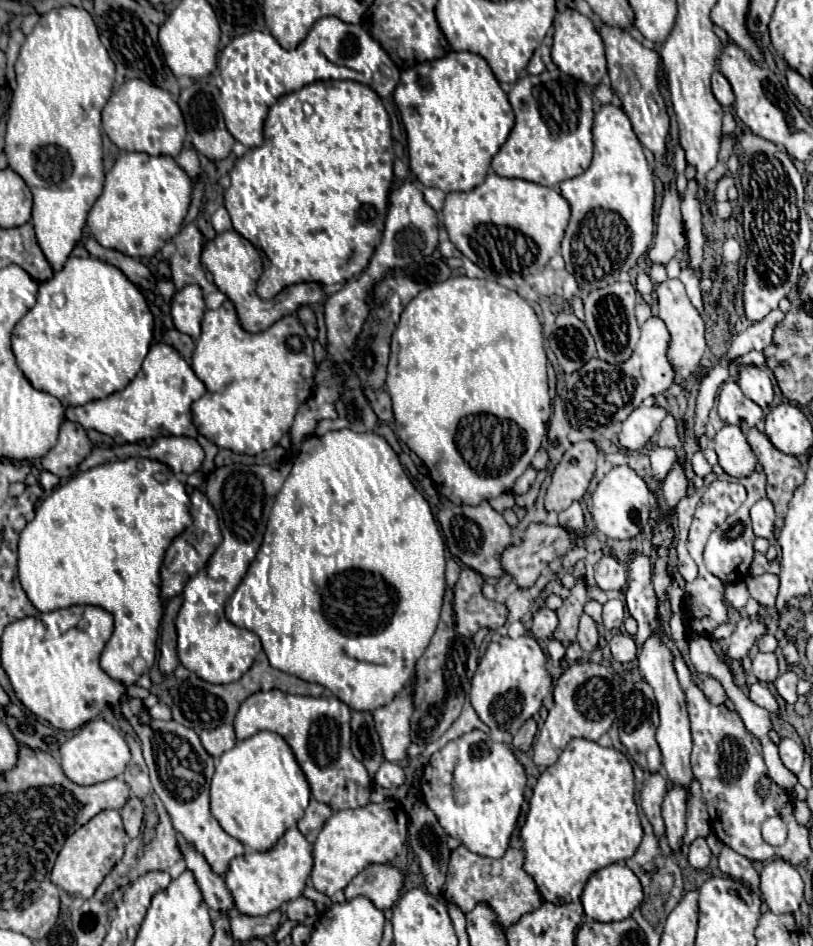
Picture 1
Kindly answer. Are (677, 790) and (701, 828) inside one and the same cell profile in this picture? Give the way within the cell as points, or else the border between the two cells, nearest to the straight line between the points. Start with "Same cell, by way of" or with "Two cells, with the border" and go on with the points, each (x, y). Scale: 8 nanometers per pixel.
Two cells, with the border (683, 844), (683, 838), (687, 831), (687, 816), (689, 816), (689, 790)

